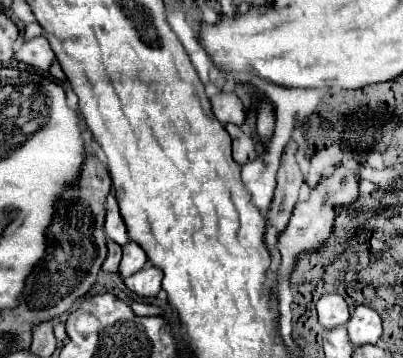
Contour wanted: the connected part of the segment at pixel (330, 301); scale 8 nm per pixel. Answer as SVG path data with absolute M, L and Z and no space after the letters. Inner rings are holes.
M323 295L317 301L317 313L319 313L319 325L323 329L335 329L349 321L349 309L341 295Z

